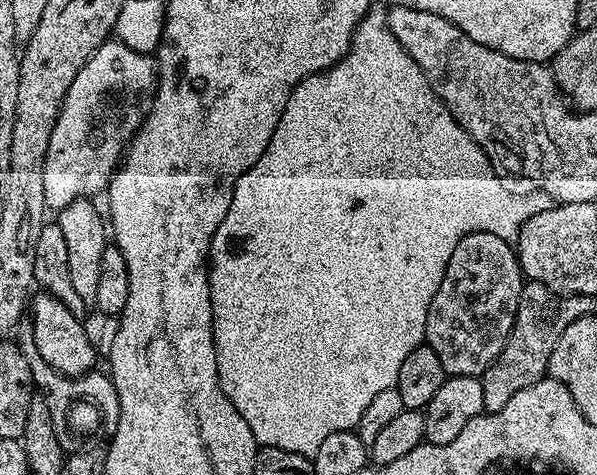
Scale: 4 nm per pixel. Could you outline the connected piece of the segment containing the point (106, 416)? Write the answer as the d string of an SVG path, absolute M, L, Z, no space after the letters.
M20 323L17 329L17 343L25 354L25 362L29 362L36 393L43 397L45 406L49 406L55 437L63 447L64 453L80 451L98 441L95 440L98 436L114 436L119 421L119 399L110 375L103 373L102 376L99 370L92 370L86 376L63 376L57 370L53 370L53 366L49 366L49 362L41 358L41 350L37 350L30 323Z

